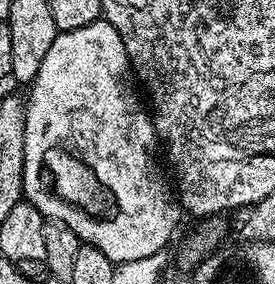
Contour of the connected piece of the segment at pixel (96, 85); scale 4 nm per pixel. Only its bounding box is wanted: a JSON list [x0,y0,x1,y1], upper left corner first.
[23,20,182,263]

